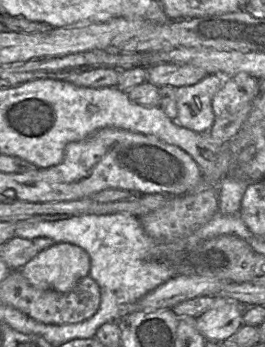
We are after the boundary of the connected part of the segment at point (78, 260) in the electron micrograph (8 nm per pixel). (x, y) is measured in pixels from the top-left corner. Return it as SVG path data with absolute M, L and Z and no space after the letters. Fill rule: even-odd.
M55 243L39 251L21 269L22 275L38 289L69 292L83 277L89 275L90 257L81 247L71 243Z

